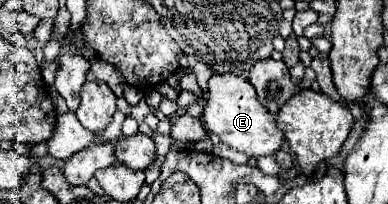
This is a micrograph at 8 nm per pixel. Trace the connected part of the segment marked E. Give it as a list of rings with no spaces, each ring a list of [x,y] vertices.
[[[213,74],[207,82],[207,104],[203,108],[203,124],[209,132],[217,134],[227,146],[249,158],[275,154],[283,142],[275,118],[259,104],[251,82],[235,74]]]

